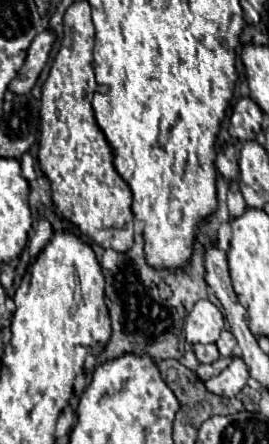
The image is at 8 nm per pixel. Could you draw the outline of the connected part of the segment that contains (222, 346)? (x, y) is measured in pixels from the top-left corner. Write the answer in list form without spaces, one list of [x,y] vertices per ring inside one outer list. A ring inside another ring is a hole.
[[[223,330],[223,332],[221,332],[221,338],[217,340],[217,348],[219,348],[221,356],[223,356],[223,358],[229,358],[229,356],[233,356],[233,352],[237,350],[235,346],[237,346],[237,340],[235,340],[235,336],[233,336],[229,330]]]

